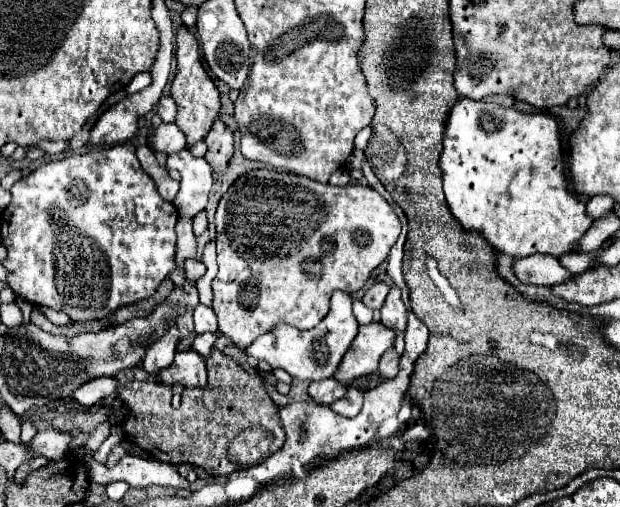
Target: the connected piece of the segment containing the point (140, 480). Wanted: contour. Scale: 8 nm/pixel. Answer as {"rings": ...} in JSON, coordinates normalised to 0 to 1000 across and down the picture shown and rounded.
{"rings":[[[137,899],[134,911],[140,911],[144,943],[147,951],[173,955],[185,947],[198,947],[208,955],[208,963],[237,963],[240,955],[263,955],[263,959],[282,959],[282,963],[305,963],[305,951],[285,935],[282,919],[256,907],[231,907],[224,899],[198,899],[189,919],[173,923],[150,907],[150,899]]]}

